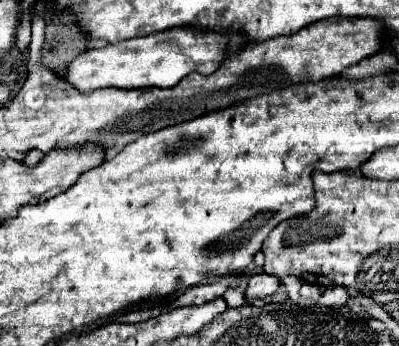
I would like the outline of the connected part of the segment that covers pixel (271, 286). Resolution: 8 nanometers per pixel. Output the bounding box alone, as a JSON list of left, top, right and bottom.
[246,273,280,299]

